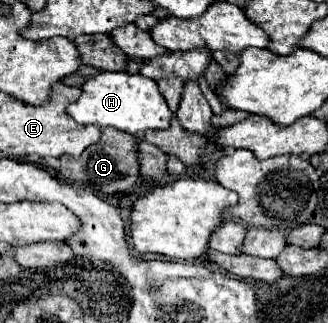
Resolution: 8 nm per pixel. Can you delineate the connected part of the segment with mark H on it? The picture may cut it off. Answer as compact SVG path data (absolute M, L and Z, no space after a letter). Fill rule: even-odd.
M99 73L95 77L85 79L81 85L81 95L67 107L67 113L81 125L95 127L115 127L131 135L141 135L147 129L167 129L171 121L171 111L157 89L157 83L143 77L141 73Z

